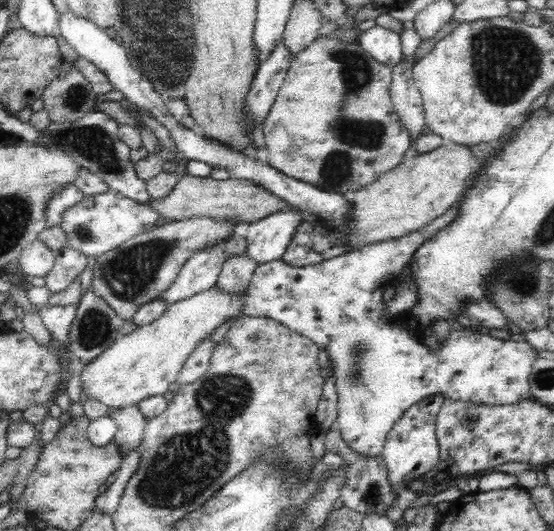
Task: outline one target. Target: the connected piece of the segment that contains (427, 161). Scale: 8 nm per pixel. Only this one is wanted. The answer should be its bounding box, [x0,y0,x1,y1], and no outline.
[342,143,476,249]

